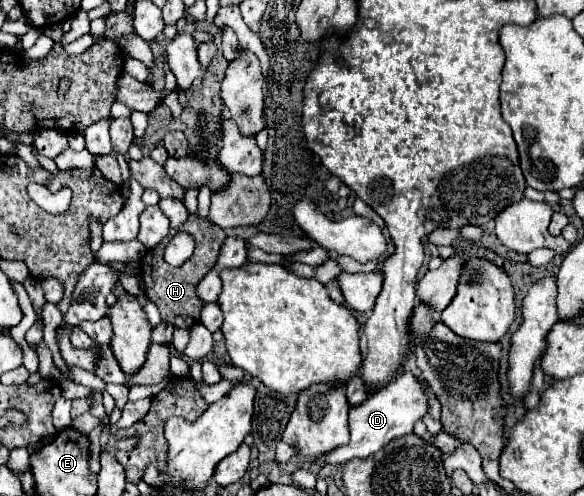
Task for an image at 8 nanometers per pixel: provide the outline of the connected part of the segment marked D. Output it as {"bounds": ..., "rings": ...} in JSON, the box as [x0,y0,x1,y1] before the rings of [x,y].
{"bounds":[318,371,428,463],"rings":[[[406,371],[398,375],[390,387],[384,387],[382,391],[368,397],[364,403],[350,409],[350,443],[346,447],[340,447],[338,451],[332,451],[330,455],[324,455],[318,459],[318,463],[346,463],[354,457],[368,457],[380,451],[390,439],[400,435],[410,435],[416,421],[422,421],[428,413],[428,395],[424,389],[422,379],[418,379],[412,371]]]}

